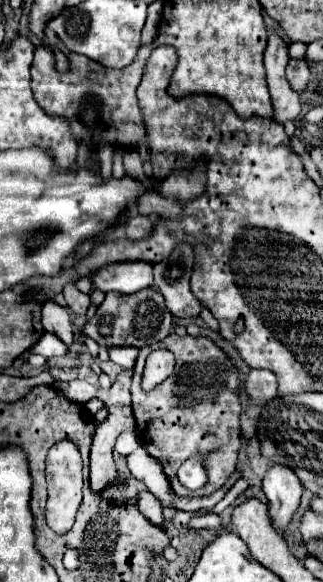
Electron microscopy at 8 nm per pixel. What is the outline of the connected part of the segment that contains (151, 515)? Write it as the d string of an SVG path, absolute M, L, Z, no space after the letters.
M144 491L144 493L138 493L138 509L142 511L142 515L160 527L162 523L162 507L160 507L160 501L150 493L150 491Z

